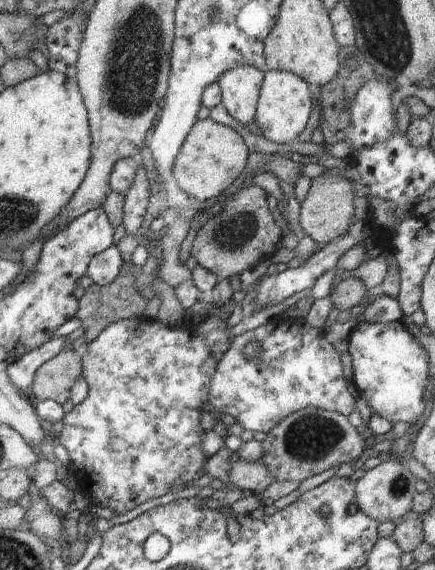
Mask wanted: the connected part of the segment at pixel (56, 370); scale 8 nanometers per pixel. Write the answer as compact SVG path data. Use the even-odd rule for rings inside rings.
M60 351L54 358L40 366L31 384L38 401L52 399L64 404L69 398L72 385L82 374L81 351Z

